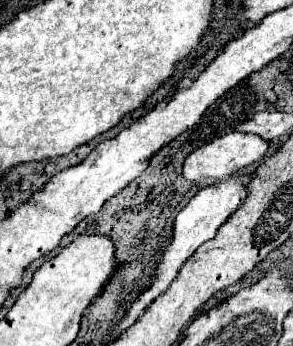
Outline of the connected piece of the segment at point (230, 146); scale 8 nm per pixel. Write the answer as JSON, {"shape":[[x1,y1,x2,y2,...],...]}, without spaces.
{"shape":[[229,132,225,136,219,136,205,146,197,148,185,158,183,164,183,176,191,182,197,182,199,178,213,178,213,180,223,180,227,176,237,174,241,168,257,164,259,160,265,158,265,152,269,150,269,142,263,142,263,138,257,138,257,134,245,134,245,132]]}

